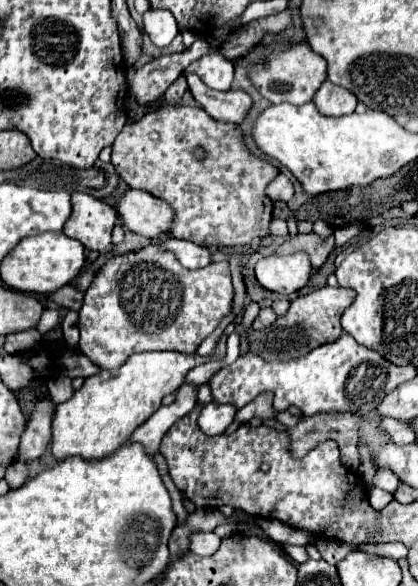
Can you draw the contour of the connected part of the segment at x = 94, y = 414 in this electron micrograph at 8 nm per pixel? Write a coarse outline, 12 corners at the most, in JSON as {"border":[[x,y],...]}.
{"border":[[132,355],[56,407],[56,459],[124,445],[206,357]]}

